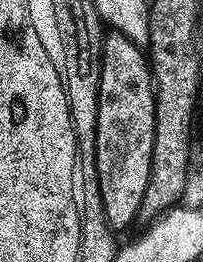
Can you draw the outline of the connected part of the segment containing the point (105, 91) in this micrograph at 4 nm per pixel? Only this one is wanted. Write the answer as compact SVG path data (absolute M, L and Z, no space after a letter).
M109 31L101 40L95 147L91 152L95 155L103 213L114 233L122 233L138 222L139 205L143 205L143 193L147 193L147 181L151 177L156 104L153 69L146 52L127 41L123 33Z

